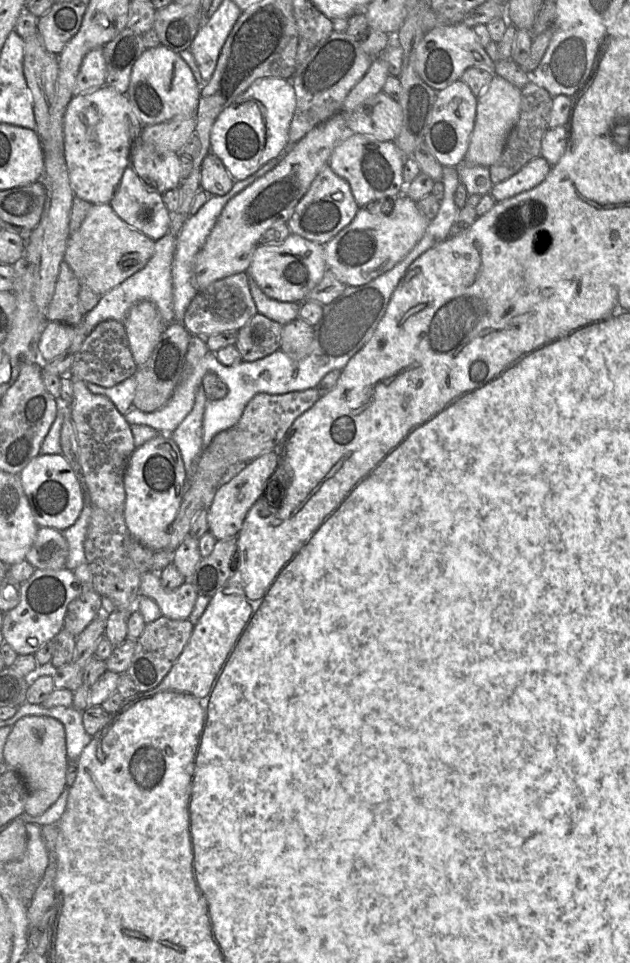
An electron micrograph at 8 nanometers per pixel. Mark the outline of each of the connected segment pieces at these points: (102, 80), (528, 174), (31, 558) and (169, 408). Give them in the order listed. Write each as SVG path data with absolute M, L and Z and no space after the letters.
M103 48L91 50L84 57L76 82L73 96L78 96L86 91L94 91L106 85L106 63Z
M537 157L510 178L494 184L489 194L499 202L528 191L542 183L551 168L543 157Z
M39 527L26 560L35 569L60 570L65 568L69 546L62 532L49 527Z
M185 362L181 379L173 396L164 407L152 413L132 409L124 415L124 418L129 425L146 425L158 431L159 434L171 435L188 415L197 387L195 367L189 367Z

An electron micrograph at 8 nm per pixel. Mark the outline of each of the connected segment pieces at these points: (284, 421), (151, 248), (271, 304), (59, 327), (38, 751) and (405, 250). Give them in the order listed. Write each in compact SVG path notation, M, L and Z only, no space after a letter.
M316 388L281 395L256 394L246 405L238 423L219 432L212 442L204 447L195 464L186 494L209 494L223 479L239 472L251 460L270 451L277 451L294 421L319 398Z
M93 204L80 228L71 233L64 254L81 285L102 296L141 270L155 251L156 241L122 221L109 204Z
M250 277L249 285L258 313L282 326L299 317L301 303L283 303L269 298Z
M48 321L42 330L38 344L40 361L48 362L64 353L70 347L73 336L73 326Z
M46 716L20 718L12 726L7 737L3 757L4 762L20 775L26 785L28 797L24 812L30 816L42 815L67 787L68 757L65 729L56 718Z
M404 194L393 199L393 208L389 214L373 213L366 207L360 207L352 222L324 244L327 268L346 286L367 284L400 262L422 238L429 222L420 213L416 202Z

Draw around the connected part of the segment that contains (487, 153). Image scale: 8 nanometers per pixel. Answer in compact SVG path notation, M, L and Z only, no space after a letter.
M494 74L488 86L478 96L477 116L465 156L465 163L490 167L499 159L507 137L519 118L520 104L521 89L503 77Z

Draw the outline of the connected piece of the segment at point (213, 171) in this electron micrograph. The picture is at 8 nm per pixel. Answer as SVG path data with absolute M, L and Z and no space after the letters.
M209 153L203 160L200 172L200 189L208 195L223 196L233 187L234 180L223 162L214 153Z

